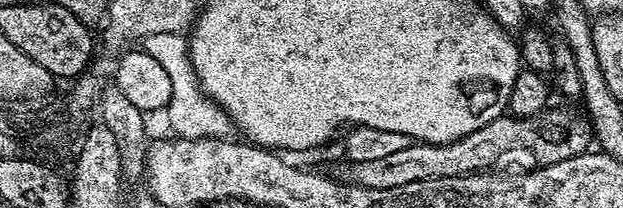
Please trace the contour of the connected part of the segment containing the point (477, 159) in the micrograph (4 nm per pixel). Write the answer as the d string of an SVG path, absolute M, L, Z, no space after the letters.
M552 112L540 116L506 114L487 122L487 126L479 126L479 130L450 144L411 142L404 146L403 150L398 150L385 158L369 162L342 162L337 172L335 171L335 176L342 184L354 184L375 190L391 190L395 186L411 186L411 182L427 182L435 178L451 178L468 172L492 169L500 156L509 150L526 148L533 152L538 165L563 162L586 151L591 144L590 125L584 119L576 120L569 112Z

